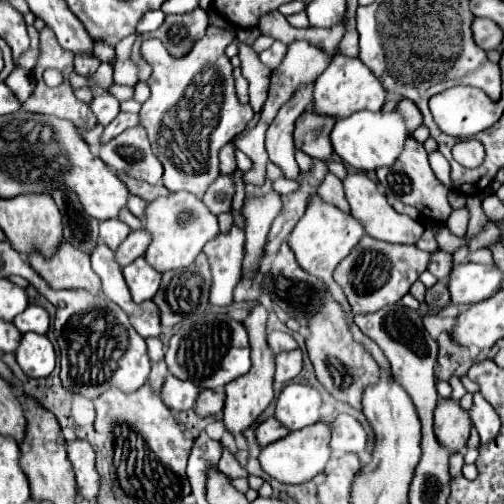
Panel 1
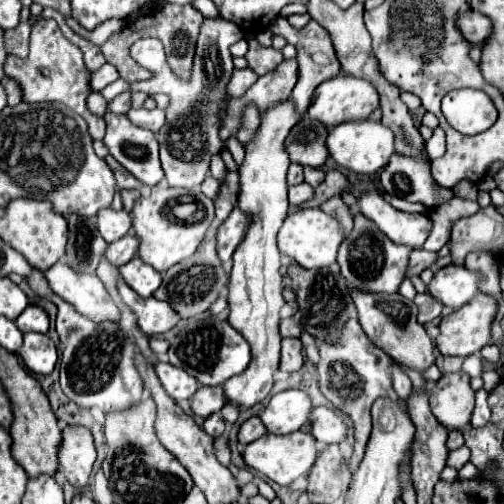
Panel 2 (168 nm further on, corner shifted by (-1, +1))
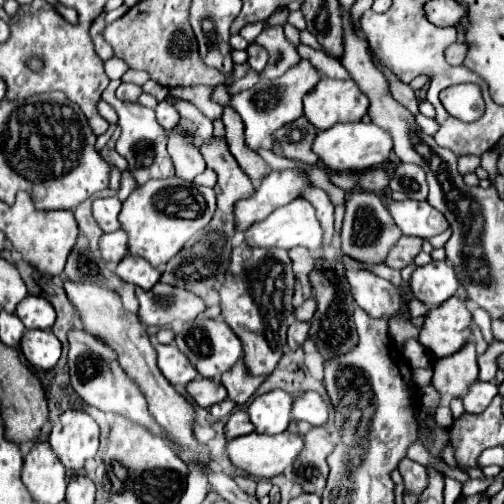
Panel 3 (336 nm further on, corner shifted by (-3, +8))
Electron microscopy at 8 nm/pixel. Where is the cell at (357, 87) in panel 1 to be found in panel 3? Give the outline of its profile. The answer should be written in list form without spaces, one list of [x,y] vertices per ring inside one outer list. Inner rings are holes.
[[[322,76],[322,80],[304,96],[304,116],[312,122],[318,130],[328,130],[332,124],[348,124],[358,122],[368,112],[368,98],[364,92],[360,92],[358,84],[350,80],[334,80],[328,76]]]

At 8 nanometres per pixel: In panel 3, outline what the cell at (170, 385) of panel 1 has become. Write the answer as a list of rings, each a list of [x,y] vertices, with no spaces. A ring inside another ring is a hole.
[[[156,344],[156,352],[158,368],[170,380],[172,386],[186,386],[188,382],[198,378],[198,370],[174,344]]]

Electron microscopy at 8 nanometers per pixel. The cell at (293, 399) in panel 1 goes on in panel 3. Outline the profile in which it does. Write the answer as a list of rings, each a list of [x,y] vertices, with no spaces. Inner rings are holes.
[[[272,390],[254,398],[248,406],[250,422],[258,434],[280,434],[288,428],[294,396],[284,390]]]

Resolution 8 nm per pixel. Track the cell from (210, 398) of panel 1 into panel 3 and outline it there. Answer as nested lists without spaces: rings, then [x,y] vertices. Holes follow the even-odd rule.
[[[196,378],[196,380],[192,380],[186,386],[186,392],[202,408],[210,408],[210,406],[214,406],[220,400],[226,398],[224,386],[220,382],[216,382],[216,380],[210,380],[210,378]]]

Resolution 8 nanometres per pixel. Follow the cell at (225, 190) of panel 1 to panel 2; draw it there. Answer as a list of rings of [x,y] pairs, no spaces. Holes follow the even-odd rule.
[[[206,177],[206,181],[202,183],[202,193],[210,199],[216,199],[220,193],[220,181],[214,177]]]

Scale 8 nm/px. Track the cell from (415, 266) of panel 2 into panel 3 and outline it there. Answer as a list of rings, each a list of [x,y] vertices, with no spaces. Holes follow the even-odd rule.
[[[402,236],[394,246],[392,250],[388,252],[384,264],[390,266],[390,268],[396,268],[396,270],[402,270],[404,266],[408,266],[414,256],[422,250],[422,238],[412,238],[412,236]]]

